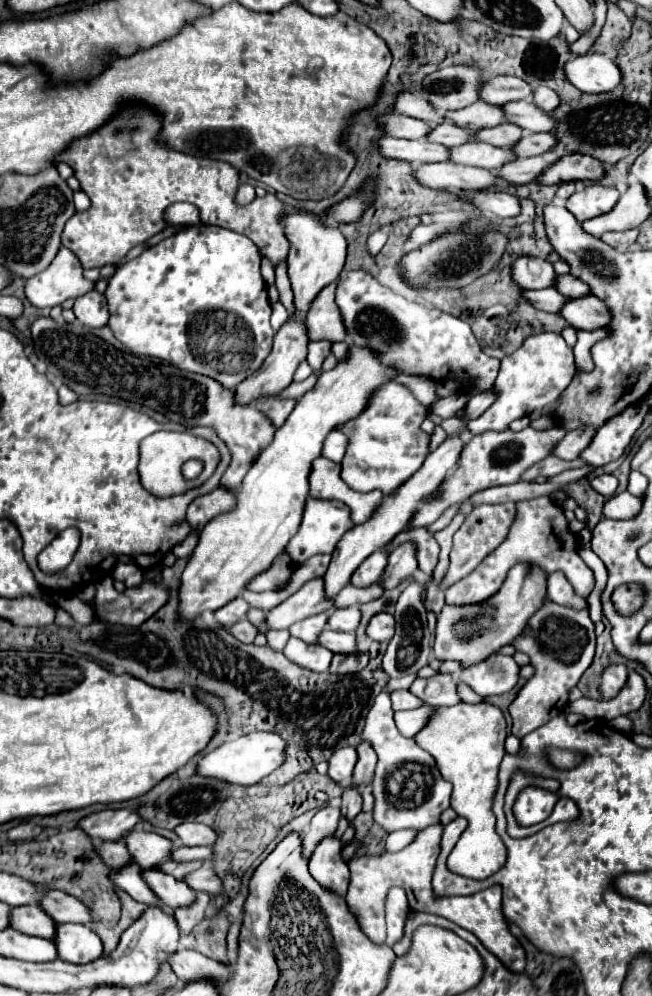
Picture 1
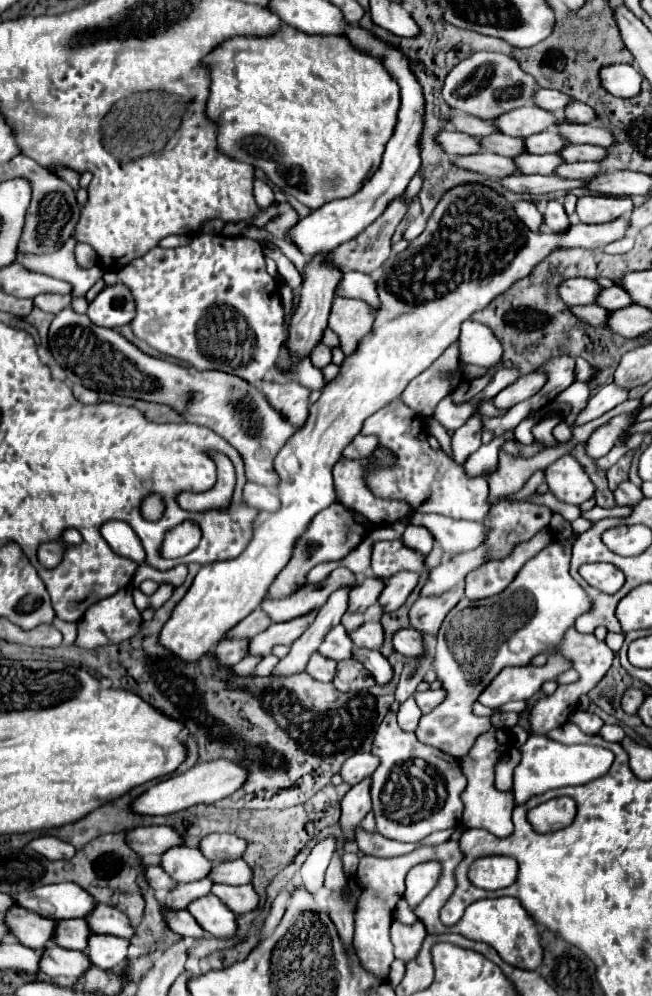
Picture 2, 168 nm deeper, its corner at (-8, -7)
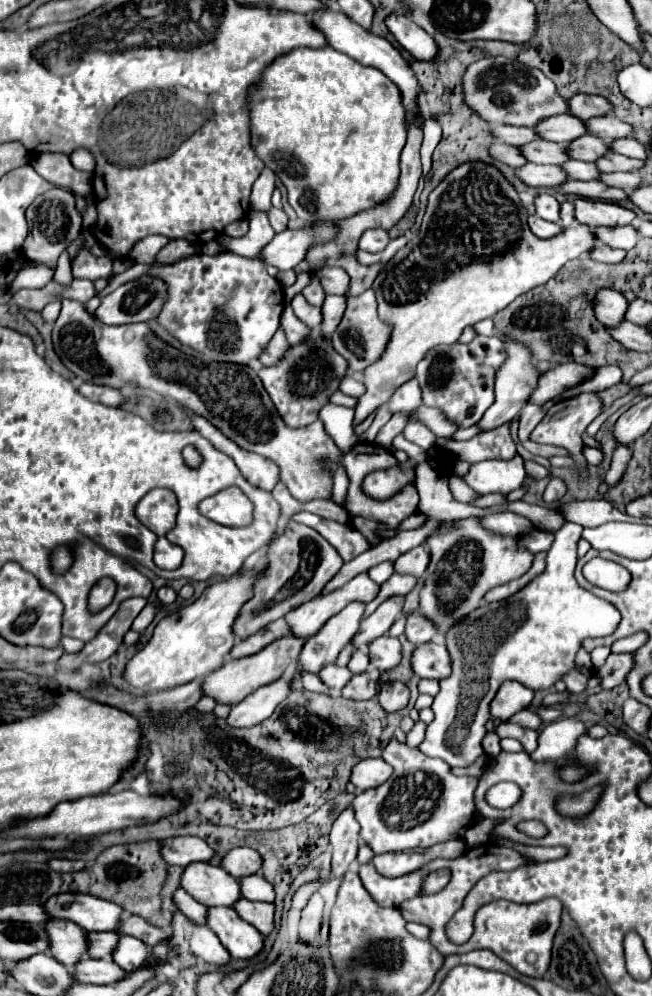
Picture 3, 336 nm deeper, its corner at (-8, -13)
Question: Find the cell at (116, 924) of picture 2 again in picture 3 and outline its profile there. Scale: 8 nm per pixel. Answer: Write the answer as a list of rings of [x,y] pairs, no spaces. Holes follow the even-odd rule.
[[[125,914],[117,932],[119,934],[131,934],[131,936],[143,940],[147,946],[157,946],[157,944],[169,942],[169,934],[165,934],[161,928],[153,926],[151,922],[147,922],[141,916],[129,916],[129,914]]]

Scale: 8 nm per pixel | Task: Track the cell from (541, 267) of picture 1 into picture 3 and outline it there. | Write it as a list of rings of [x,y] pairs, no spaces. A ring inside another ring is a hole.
[[[601,290],[595,302],[597,320],[607,328],[613,328],[613,324],[621,324],[621,320],[625,320],[625,308],[629,308],[629,300],[621,292]]]

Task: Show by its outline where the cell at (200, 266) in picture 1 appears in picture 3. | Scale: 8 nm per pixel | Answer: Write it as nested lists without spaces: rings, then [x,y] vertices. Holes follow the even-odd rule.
[[[223,252],[217,256],[193,254],[175,264],[153,268],[149,274],[169,284],[169,298],[159,314],[159,322],[181,344],[195,348],[207,360],[253,364],[279,328],[279,314],[283,310],[283,288],[275,278],[267,274],[267,268],[261,260],[249,260],[233,252]]]

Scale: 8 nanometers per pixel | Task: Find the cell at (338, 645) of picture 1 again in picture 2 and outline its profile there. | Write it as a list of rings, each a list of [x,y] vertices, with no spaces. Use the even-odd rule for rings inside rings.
[[[353,648],[353,658],[357,658],[375,678],[377,684],[387,684],[393,676],[393,670],[389,666],[389,662],[381,656],[379,650],[361,650],[361,648]]]

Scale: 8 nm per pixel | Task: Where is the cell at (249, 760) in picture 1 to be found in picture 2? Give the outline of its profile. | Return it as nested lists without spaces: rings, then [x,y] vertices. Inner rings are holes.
[[[225,758],[211,760],[211,762],[199,762],[189,772],[177,774],[165,782],[151,786],[143,796],[139,796],[133,802],[133,810],[137,814],[173,814],[199,802],[213,804],[233,794],[233,790],[239,790],[247,776],[249,776],[249,770],[245,770],[245,766],[241,766],[239,762],[225,762]]]

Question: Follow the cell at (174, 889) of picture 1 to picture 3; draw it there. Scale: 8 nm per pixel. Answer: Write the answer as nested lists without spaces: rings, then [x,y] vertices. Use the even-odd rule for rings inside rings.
[[[209,908],[207,926],[219,936],[233,958],[249,960],[263,950],[263,936],[233,908]]]

